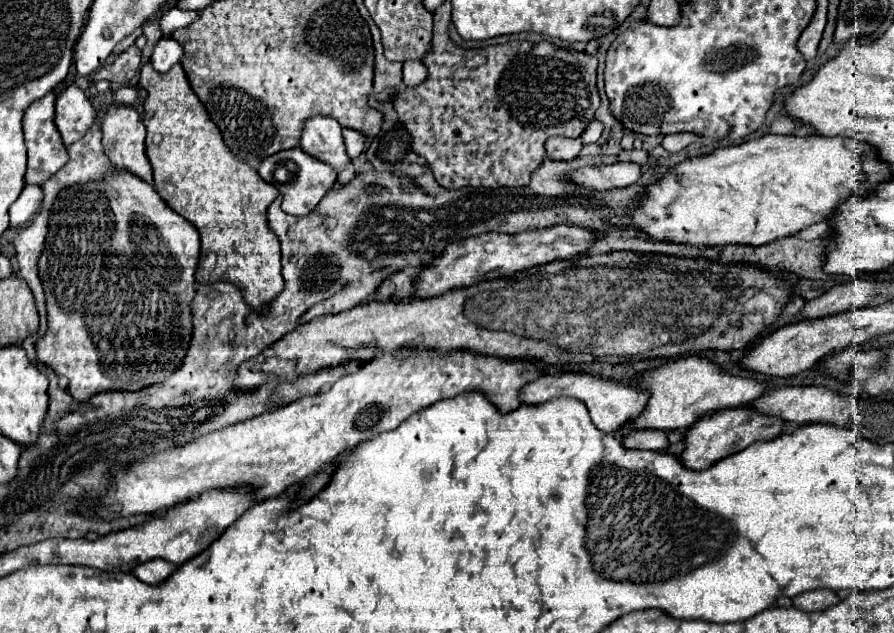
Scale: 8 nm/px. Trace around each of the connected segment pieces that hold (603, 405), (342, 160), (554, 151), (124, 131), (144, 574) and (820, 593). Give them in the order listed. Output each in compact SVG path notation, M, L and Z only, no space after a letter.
M564 372L558 376L544 376L544 378L528 384L528 388L522 390L520 398L524 404L540 404L540 402L548 402L552 398L564 398L564 396L584 402L594 426L604 432L614 432L614 430L622 428L626 422L630 422L632 418L636 418L648 400L648 396L644 392L638 392L630 384L618 384L614 380L590 376L584 372L580 372L580 374Z
M314 116L306 122L300 148L306 154L330 164L338 174L346 168L346 164L350 164L350 156L346 154L342 142L342 126L328 116Z
M554 136L546 144L546 156L552 158L552 160L572 160L580 154L580 150L582 150L580 138L572 140L572 138Z
M110 106L110 110L106 112L106 116L102 120L102 132L104 132L104 138L102 138L104 152L110 158L112 166L116 170L134 172L134 176L138 176L146 184L154 184L152 164L150 164L150 160L146 156L146 146L144 146L146 128L144 128L138 112L132 106Z
M152 560L152 562L144 562L144 564L138 564L132 568L132 574L136 578L140 578L142 582L148 582L148 584L160 584L166 576L170 576L178 566L174 564L168 564L164 560Z
M812 590L812 592L804 592L800 596L794 596L792 602L800 610L824 610L824 608L838 604L838 596L832 590Z

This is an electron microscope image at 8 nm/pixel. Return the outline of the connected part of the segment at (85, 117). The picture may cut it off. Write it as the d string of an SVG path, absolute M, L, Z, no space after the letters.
M68 86L56 100L56 128L66 146L80 140L96 120L96 108L78 86Z

